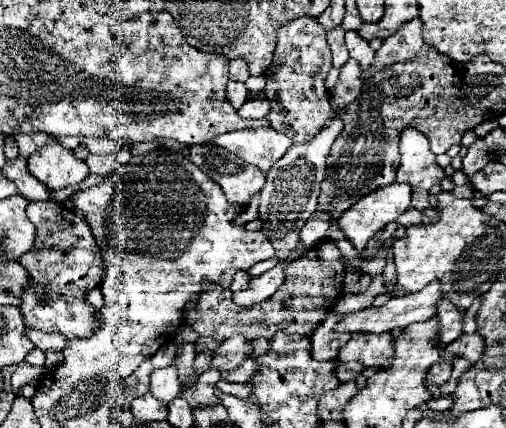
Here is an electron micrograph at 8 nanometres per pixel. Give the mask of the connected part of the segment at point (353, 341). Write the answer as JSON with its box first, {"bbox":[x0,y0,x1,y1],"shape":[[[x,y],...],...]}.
{"bbox":[338,334,394,368],"shape":[[[354,334],[338,354],[340,362],[356,360],[364,368],[386,368],[394,358],[392,336],[382,334]]]}

